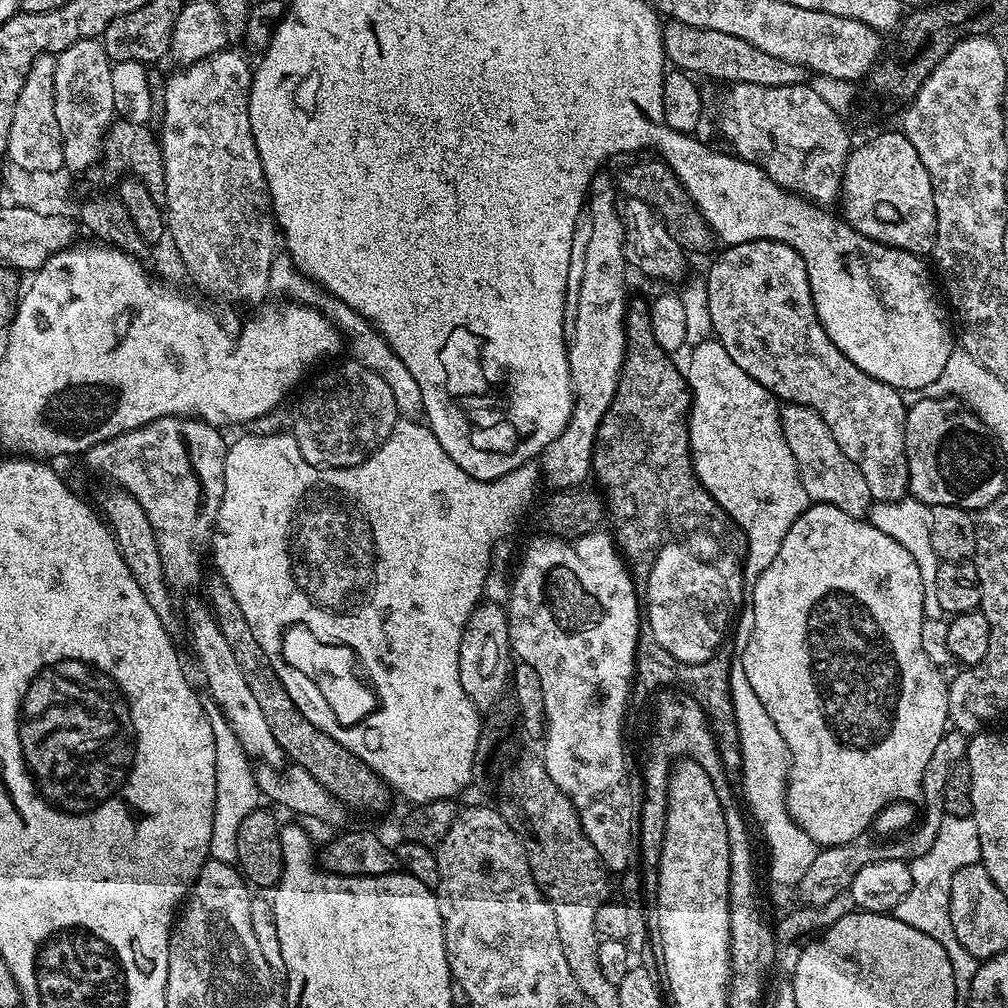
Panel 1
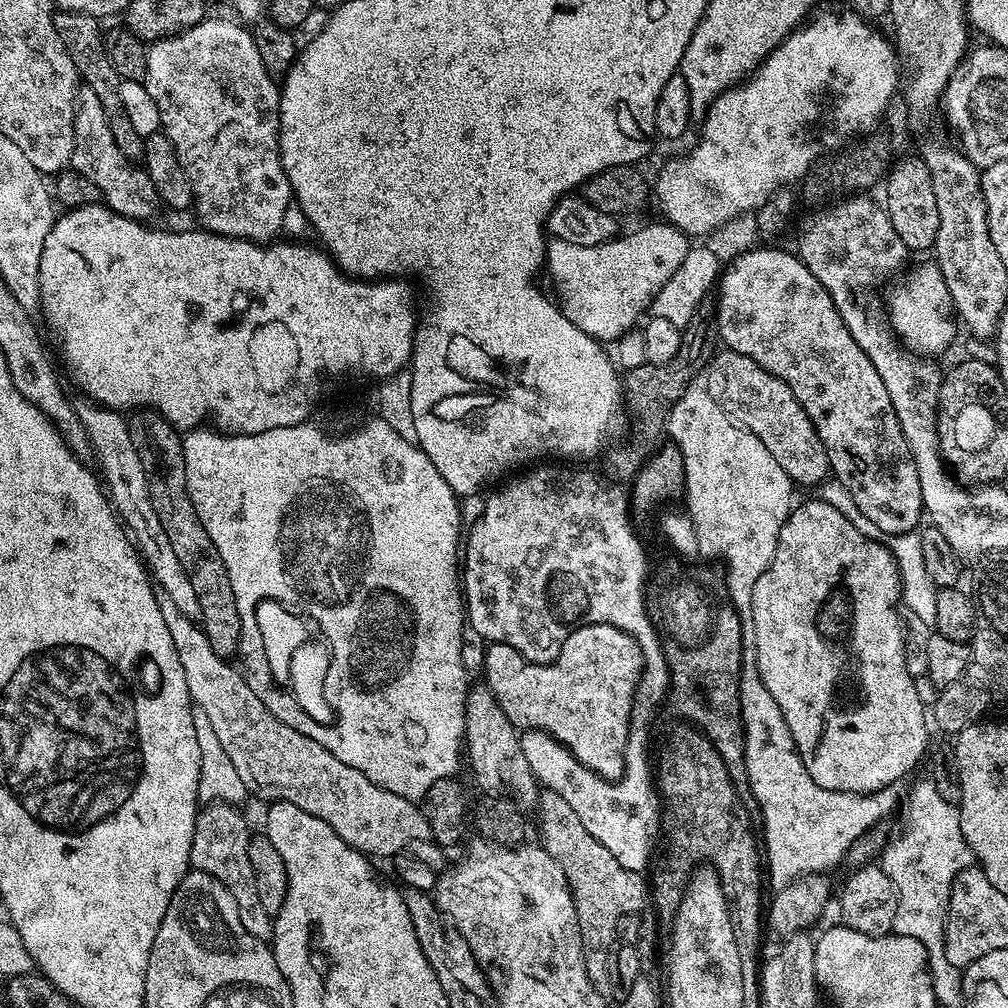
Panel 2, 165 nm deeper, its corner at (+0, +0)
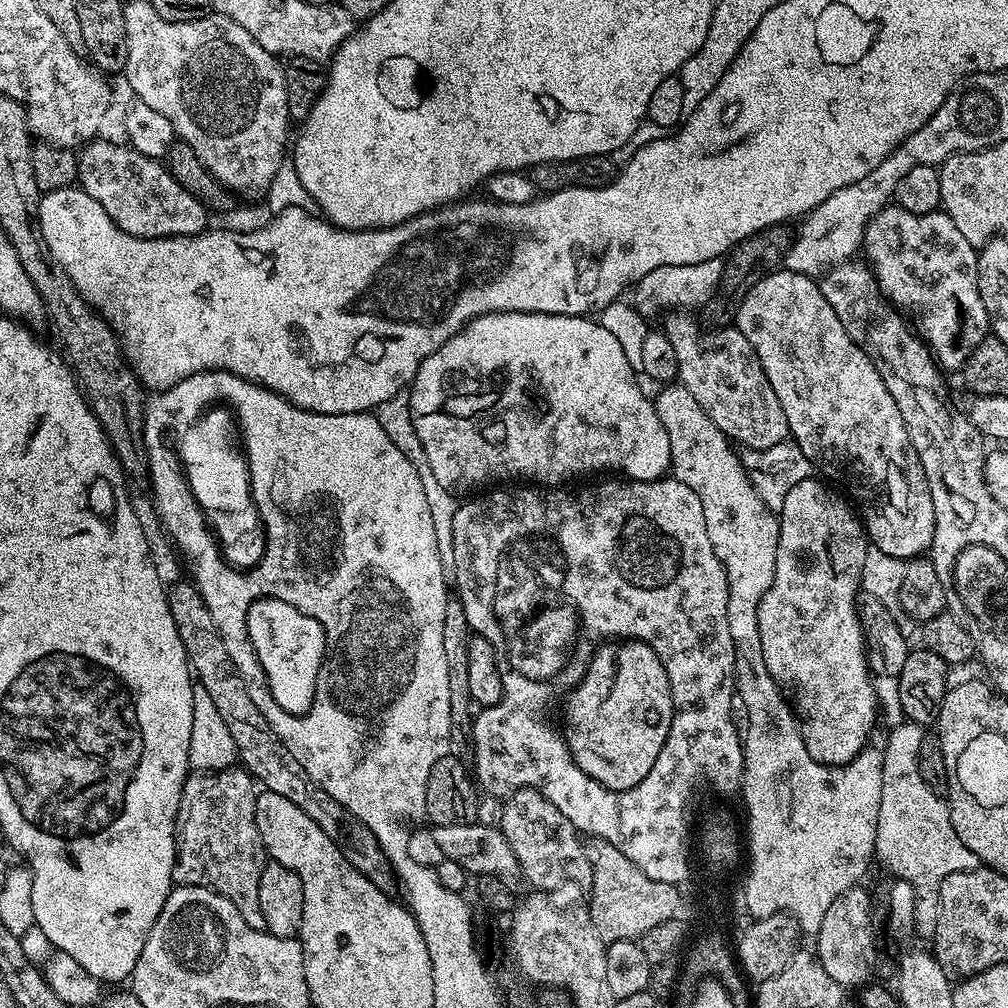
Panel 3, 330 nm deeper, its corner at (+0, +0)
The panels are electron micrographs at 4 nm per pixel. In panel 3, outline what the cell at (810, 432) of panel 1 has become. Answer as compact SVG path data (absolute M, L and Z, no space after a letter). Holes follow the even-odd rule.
M668 314L662 325L666 338L670 338L670 346L674 346L674 354L678 354L680 374L679 383L684 385L690 394L694 394L694 402L706 410L706 414L722 430L729 440L747 448L768 448L778 446L787 441L790 433L786 414L782 410L782 402L778 402L778 394L774 394L774 386L770 386L770 378L766 378L766 370L762 370L762 362L758 362L758 354L754 354L754 346L746 342L746 338L734 326L716 326L707 336L700 329L700 324L692 314Z

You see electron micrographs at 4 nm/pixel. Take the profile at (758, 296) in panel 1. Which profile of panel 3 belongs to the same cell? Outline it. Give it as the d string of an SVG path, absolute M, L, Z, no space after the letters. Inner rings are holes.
M787 270L772 271L761 276L740 300L734 327L754 346L762 370L766 370L778 402L782 402L791 439L821 477L829 476L824 478L848 487L847 495L858 509L871 547L905 562L925 555L931 549L936 525L930 486L922 470L920 454L914 450L910 434L906 434L906 422L902 422L902 414L898 414L898 406L894 406L894 398L890 398L890 390L886 390L876 364L846 334L846 326L838 322L834 306L826 302L813 277Z

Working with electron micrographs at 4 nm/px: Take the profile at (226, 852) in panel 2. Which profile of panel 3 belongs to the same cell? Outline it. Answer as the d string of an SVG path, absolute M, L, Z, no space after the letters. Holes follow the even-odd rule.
M240 766L220 771L197 771L189 775L184 781L182 811L178 817L178 851L172 878L177 885L212 888L218 894L230 898L230 902L238 906L238 914L242 914L242 918L246 918L254 930L264 930L266 918L262 918L262 909L258 907L258 878L262 878L266 853L262 834L258 834L256 825L257 795L257 785Z

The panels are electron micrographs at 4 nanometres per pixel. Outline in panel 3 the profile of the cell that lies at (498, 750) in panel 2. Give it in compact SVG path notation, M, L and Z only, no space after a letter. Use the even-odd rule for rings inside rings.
M517 788L503 804L498 821L500 833L510 842L510 850L514 850L523 879L528 879L535 891L555 893L556 880L569 880L572 884L581 884L584 890L591 889L592 863L585 841L558 806L532 788Z

